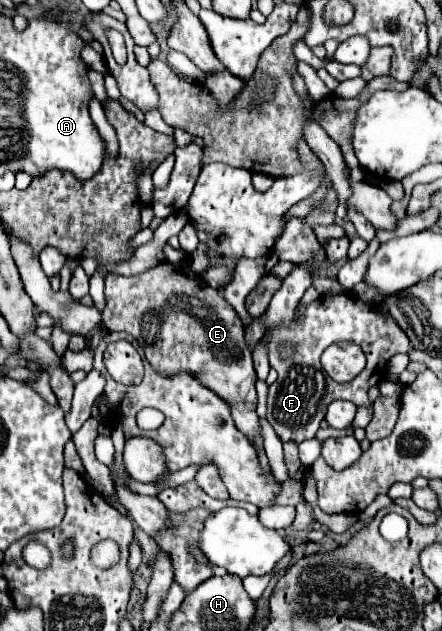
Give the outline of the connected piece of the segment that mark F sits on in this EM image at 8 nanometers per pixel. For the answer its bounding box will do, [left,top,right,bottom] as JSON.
[264,293,410,443]

